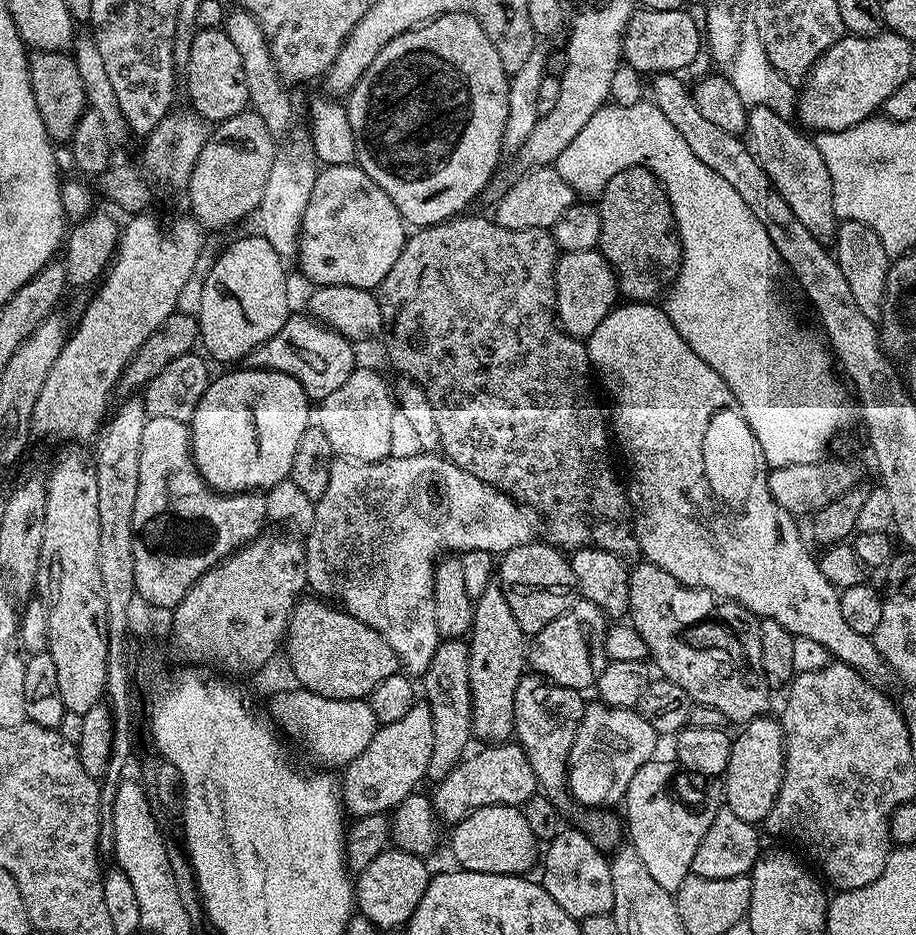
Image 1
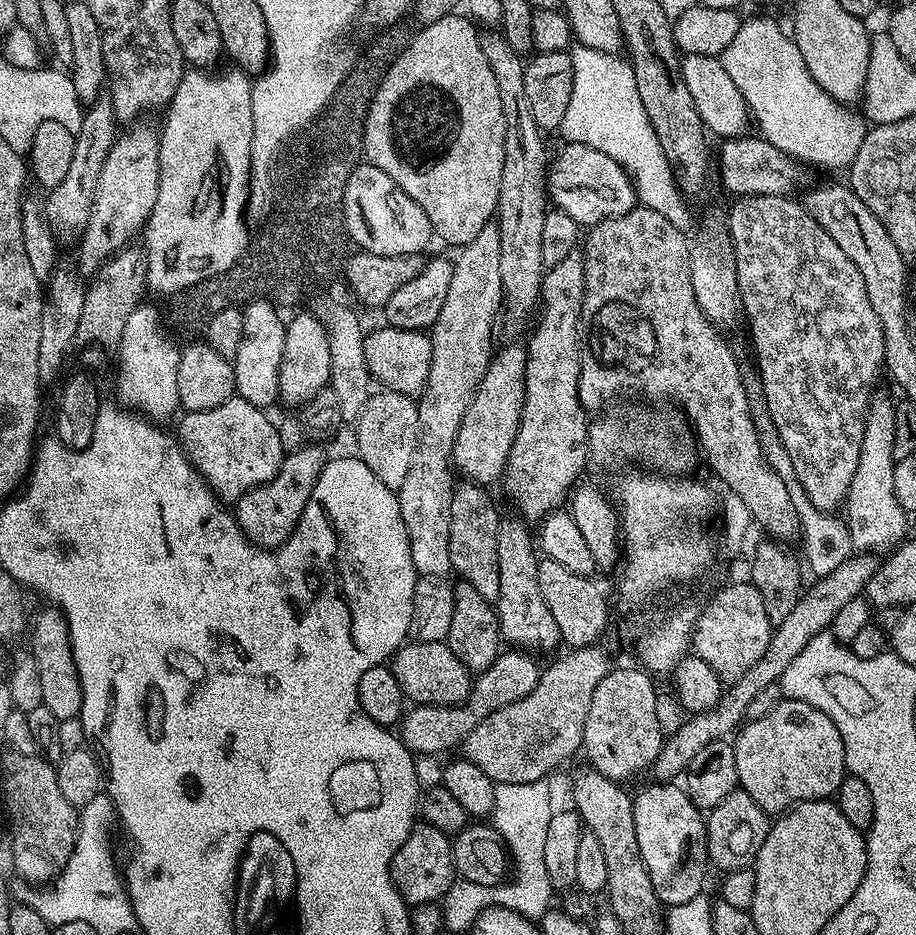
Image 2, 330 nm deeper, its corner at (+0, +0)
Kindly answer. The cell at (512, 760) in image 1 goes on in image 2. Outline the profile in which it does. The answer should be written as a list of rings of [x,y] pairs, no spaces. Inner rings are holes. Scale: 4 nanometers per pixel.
[[[852,554],[833,573],[819,577],[815,581],[817,584],[809,592],[807,589],[801,595],[794,610],[790,610],[790,614],[786,614],[786,618],[782,618],[782,622],[775,625],[770,646],[766,646],[766,654],[758,658],[758,662],[754,662],[754,666],[750,666],[750,670],[746,670],[742,678],[731,681],[721,691],[719,702],[709,712],[689,715],[684,725],[673,736],[665,739],[664,745],[656,753],[656,758],[650,765],[650,771],[656,775],[653,777],[660,782],[675,781],[687,770],[690,766],[690,758],[694,758],[694,754],[698,754],[702,746],[710,746],[710,742],[728,740],[745,723],[746,706],[750,706],[750,702],[765,686],[779,681],[786,666],[790,666],[790,662],[802,652],[806,642],[810,642],[814,634],[825,631],[831,625],[834,614],[838,614],[838,610],[842,610],[846,602],[857,599],[865,591],[871,576],[876,572],[877,565],[878,560],[875,555]]]

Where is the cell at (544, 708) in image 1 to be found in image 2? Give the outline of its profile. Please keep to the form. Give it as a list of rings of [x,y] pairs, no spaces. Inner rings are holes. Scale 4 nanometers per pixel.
[[[505,515],[498,526],[498,598],[494,601],[494,607],[500,634],[507,643],[508,640],[512,643],[509,645],[520,650],[552,648],[561,643],[560,631],[538,586],[540,560],[534,532],[528,529],[531,527],[519,515],[511,515]]]

